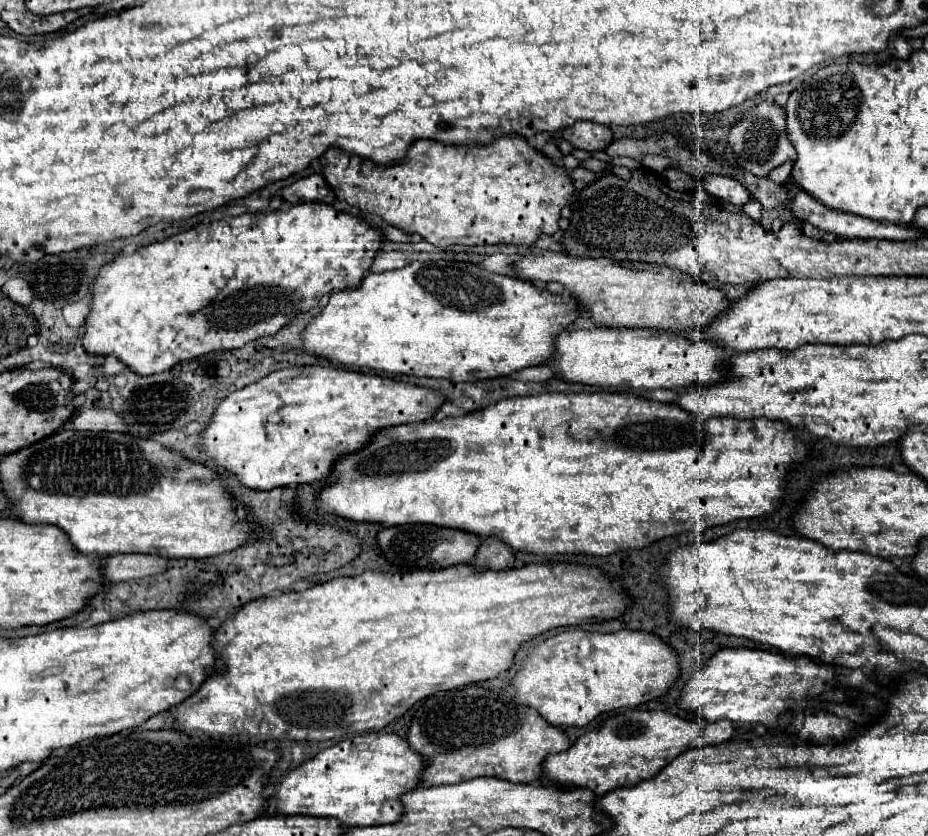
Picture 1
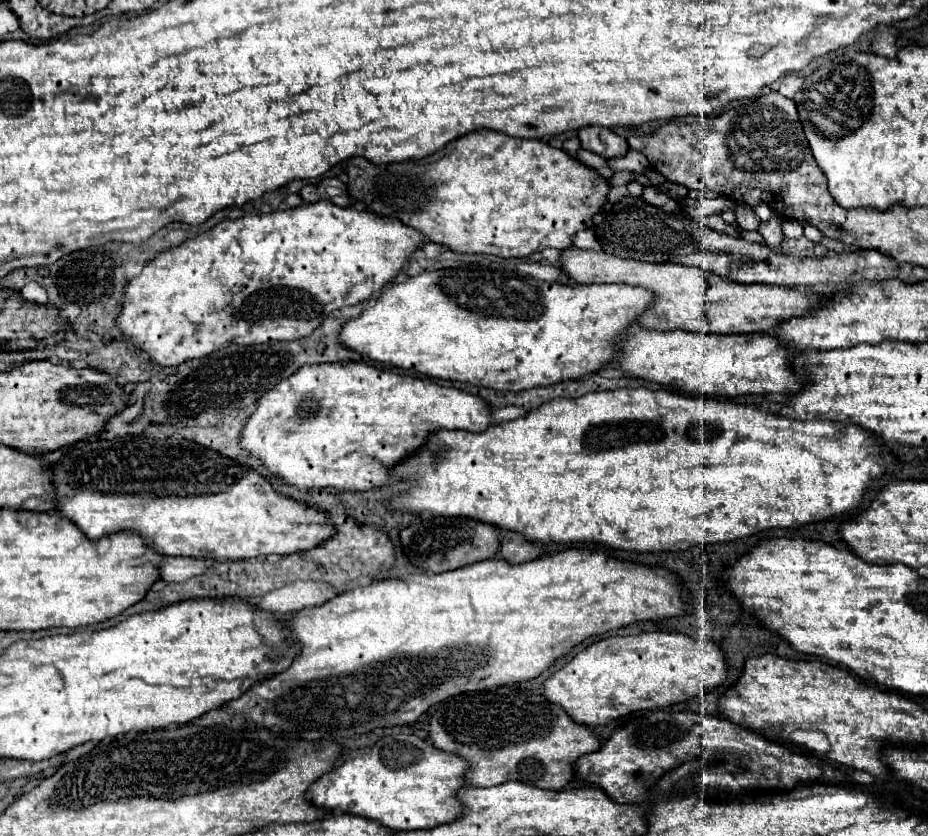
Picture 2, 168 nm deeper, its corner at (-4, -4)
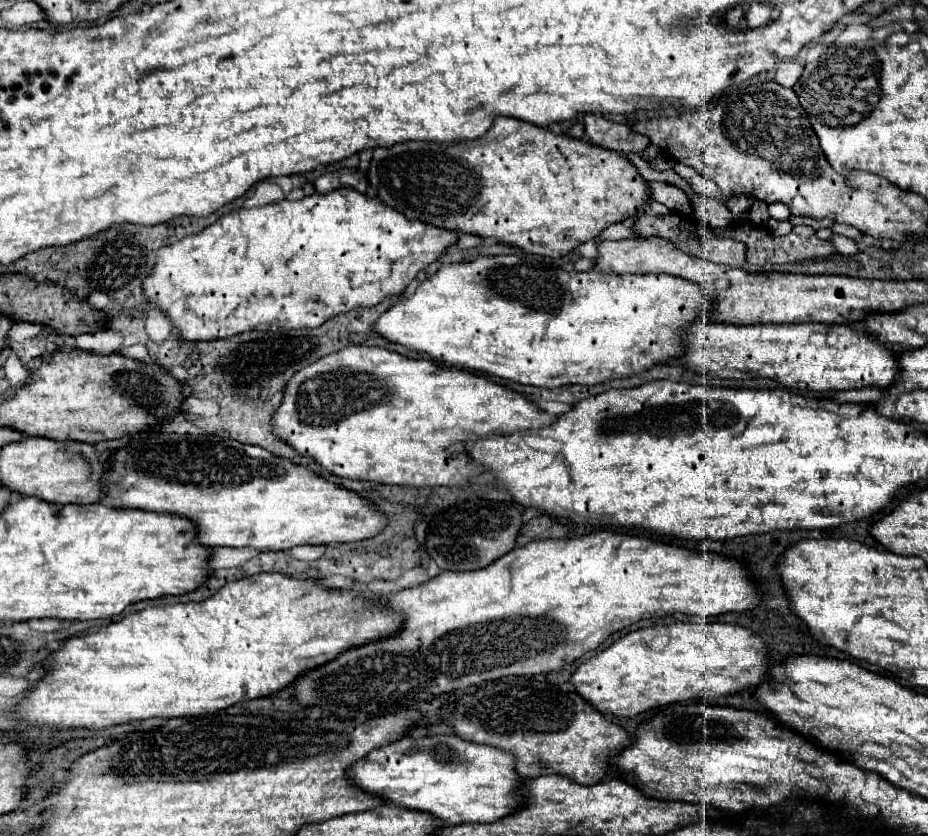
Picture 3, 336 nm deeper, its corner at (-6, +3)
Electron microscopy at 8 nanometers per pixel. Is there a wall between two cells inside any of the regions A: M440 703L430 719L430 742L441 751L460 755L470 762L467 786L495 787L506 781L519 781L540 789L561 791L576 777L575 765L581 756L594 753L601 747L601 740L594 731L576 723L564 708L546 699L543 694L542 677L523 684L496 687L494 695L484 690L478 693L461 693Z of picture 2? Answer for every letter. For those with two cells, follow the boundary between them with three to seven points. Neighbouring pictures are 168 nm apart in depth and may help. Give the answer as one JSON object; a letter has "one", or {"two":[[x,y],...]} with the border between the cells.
{"A":"one"}

